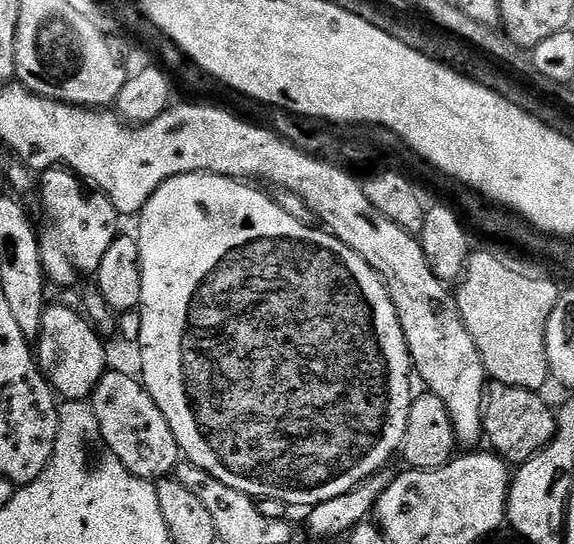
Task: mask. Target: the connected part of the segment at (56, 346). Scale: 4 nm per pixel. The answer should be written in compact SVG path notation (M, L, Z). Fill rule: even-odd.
M51 304L44 315L42 330L36 342L38 368L50 382L55 394L67 401L93 398L95 387L108 371L103 338L79 310L78 313L66 305Z

